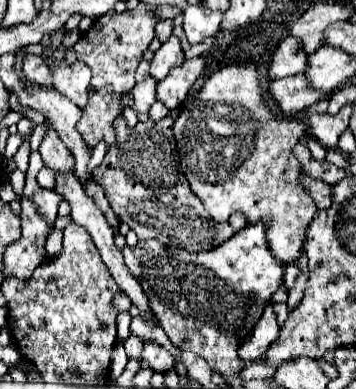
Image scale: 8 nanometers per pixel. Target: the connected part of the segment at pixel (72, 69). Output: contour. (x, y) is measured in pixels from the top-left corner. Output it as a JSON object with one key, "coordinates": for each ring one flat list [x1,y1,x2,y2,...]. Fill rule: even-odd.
{"coordinates":[[64,60,52,62,50,68,54,74,54,88,82,108,88,102,90,68,84,62,74,62,68,66]]}

